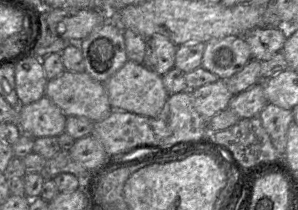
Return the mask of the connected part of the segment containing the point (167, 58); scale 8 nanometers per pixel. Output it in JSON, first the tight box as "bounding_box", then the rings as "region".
{"bounding_box":[143,35,178,76],"region":[[[162,35],[146,38],[146,51],[143,65],[163,76],[174,67],[178,46]]]}

